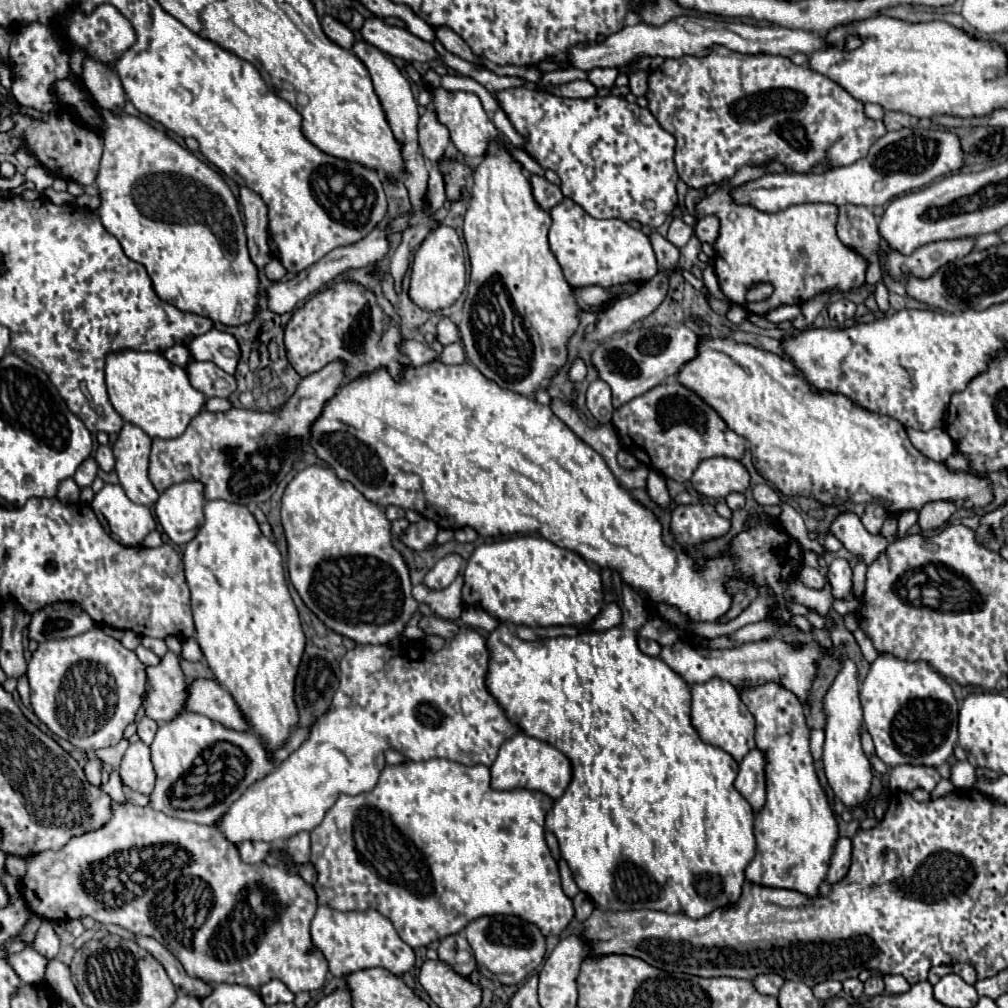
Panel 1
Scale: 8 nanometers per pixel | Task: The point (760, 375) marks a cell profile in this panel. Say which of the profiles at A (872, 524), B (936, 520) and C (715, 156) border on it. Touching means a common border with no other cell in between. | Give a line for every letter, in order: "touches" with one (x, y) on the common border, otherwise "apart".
A: touches (880, 500)
B: touches (939, 500)
C: apart

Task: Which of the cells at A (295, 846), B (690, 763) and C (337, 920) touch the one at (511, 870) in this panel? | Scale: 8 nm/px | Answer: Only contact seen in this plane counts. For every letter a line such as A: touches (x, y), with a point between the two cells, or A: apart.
A: touches (309, 845)
B: touches (546, 816)
C: touches (378, 912)

